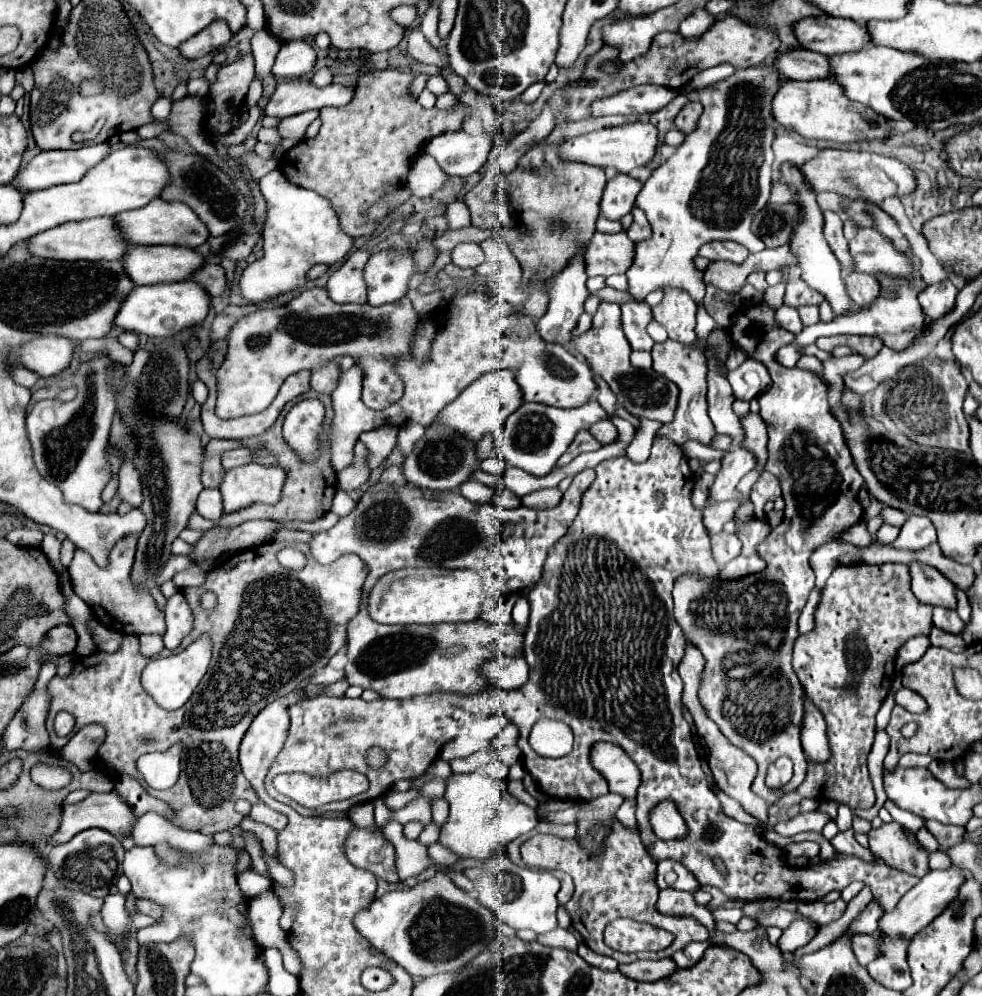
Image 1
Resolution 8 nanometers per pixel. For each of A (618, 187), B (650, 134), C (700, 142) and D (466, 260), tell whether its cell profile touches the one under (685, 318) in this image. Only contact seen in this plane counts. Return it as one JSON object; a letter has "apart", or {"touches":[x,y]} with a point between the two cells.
{"A":"apart","B":"apart","C":{"touches":[685,294]},"D":"apart"}

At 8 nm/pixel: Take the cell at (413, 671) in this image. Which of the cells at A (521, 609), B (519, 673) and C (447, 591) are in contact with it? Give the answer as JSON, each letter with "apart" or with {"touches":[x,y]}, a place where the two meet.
{"A":{"touches":[518,628]},"B":{"touches":[492,658]},"C":{"touches":[406,624]}}

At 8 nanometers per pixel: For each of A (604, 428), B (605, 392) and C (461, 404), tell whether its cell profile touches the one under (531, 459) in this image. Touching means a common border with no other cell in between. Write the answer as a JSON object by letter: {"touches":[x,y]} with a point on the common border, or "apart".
{"A":{"touches":[598,421]},"B":{"touches":[601,406]},"C":{"touches":[513,411]}}

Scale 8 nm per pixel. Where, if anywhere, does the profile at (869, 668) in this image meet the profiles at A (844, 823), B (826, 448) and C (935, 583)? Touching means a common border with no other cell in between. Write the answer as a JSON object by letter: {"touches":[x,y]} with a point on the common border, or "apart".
{"A":{"touches":[847,804]},"B":{"touches":[794,670]},"C":{"touches":[918,598]}}

